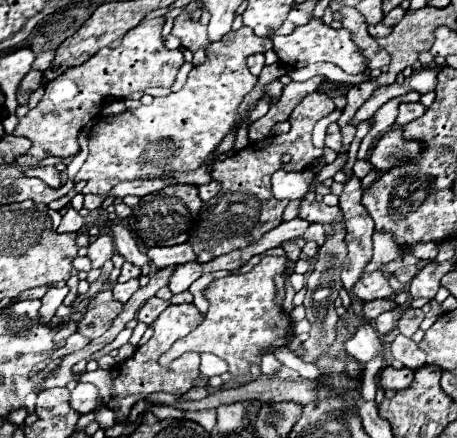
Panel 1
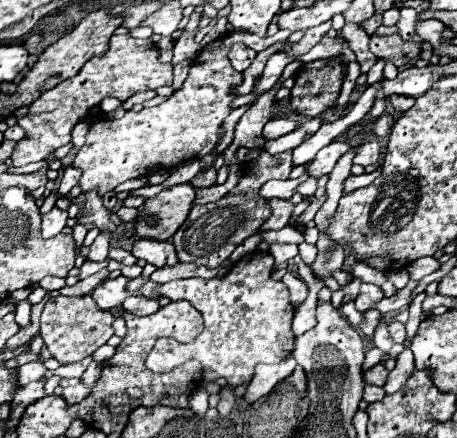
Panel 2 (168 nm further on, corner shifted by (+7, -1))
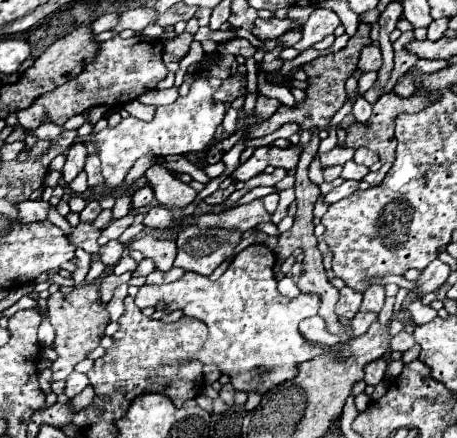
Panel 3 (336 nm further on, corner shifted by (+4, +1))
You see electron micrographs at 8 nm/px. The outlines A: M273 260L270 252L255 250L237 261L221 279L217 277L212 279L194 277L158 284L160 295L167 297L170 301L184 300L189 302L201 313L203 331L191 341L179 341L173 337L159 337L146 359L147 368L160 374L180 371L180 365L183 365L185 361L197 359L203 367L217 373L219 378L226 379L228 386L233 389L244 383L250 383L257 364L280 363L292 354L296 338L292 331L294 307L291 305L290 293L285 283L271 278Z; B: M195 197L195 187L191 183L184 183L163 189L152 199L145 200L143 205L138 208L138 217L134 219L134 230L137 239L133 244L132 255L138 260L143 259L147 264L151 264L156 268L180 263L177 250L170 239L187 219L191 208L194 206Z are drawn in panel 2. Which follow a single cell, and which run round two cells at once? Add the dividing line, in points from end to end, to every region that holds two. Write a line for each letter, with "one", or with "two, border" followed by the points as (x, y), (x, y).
A: one
B: two, border (137, 239), (140, 237), (170, 240)

